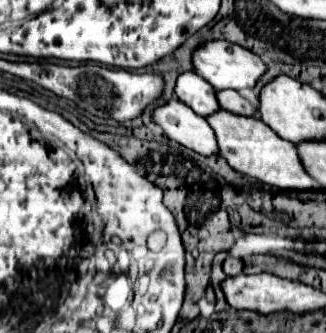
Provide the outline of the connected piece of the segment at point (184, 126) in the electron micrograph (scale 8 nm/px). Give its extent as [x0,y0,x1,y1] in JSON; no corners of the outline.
[151,98,219,156]

